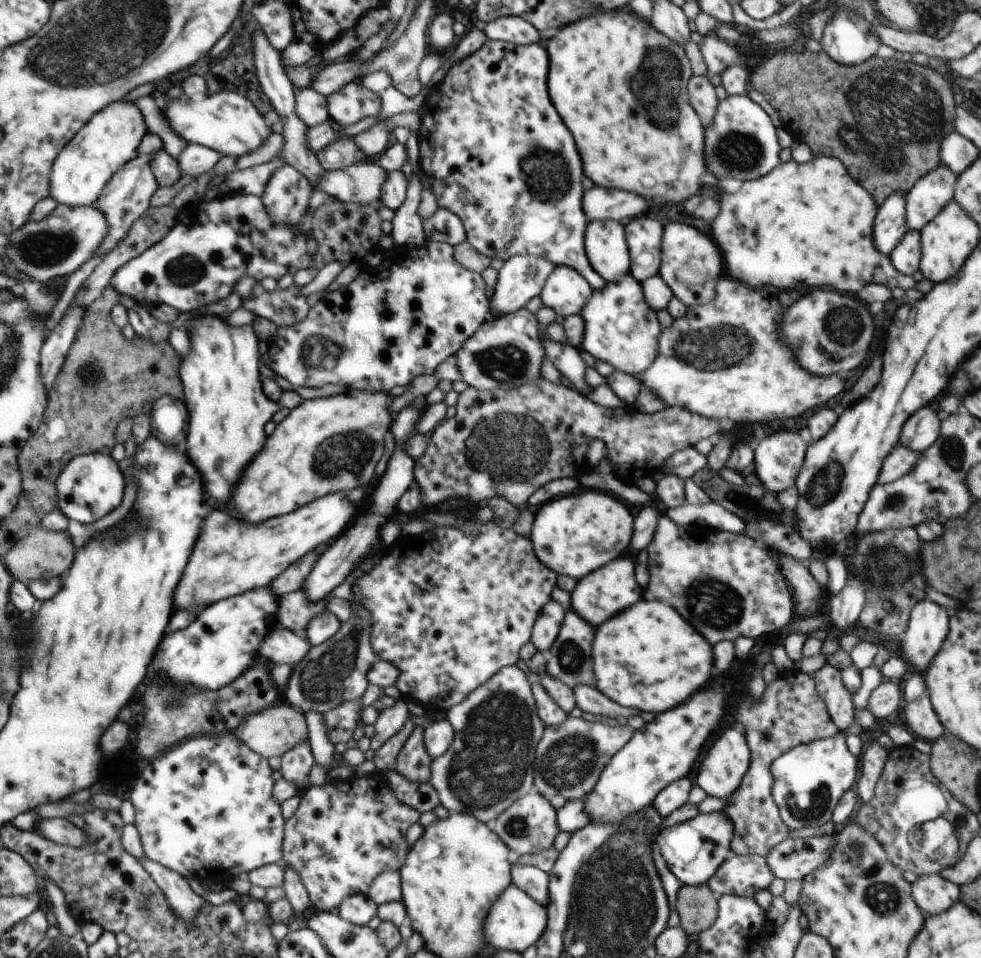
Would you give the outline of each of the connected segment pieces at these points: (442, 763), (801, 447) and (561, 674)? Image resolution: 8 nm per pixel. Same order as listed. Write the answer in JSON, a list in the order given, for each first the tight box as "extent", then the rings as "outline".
[{"extent":[430,665,547,824],"outline":[[[516,665],[496,672],[486,683],[473,691],[461,704],[446,712],[455,736],[445,754],[431,763],[430,784],[436,790],[439,802],[450,814],[467,813],[490,824],[504,810],[532,790],[535,753],[547,728],[538,717],[532,688],[526,674]]]},{"extent":[754,431,807,495],"outline":[[[780,431],[754,444],[756,475],[762,486],[770,493],[778,495],[780,492],[795,486],[801,465],[805,459],[807,444],[801,439],[798,432]]]},{"extent":[546,609,595,690],"outline":[[[572,609],[566,610],[558,637],[547,654],[546,672],[572,690],[580,684],[595,688],[591,658],[594,632],[594,628],[586,623],[575,611]]]}]

